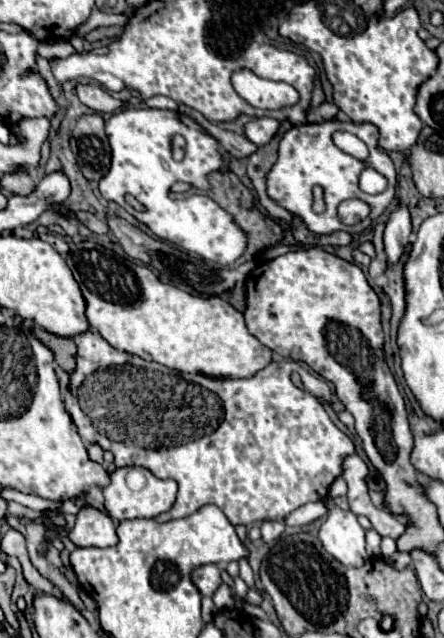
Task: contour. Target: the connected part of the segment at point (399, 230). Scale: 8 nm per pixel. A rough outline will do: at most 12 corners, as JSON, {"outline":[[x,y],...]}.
{"outline":[[398,207],[384,231],[390,263],[398,263],[412,233],[410,213]]}

